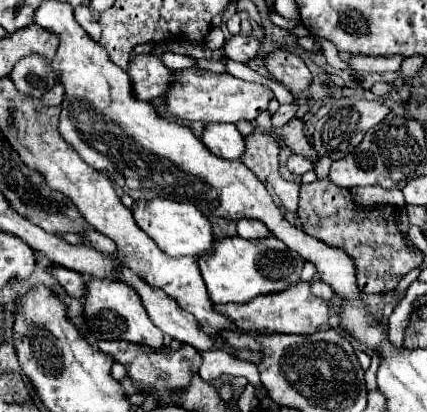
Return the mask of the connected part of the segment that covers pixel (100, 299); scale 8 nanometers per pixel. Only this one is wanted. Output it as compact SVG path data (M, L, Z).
M85 276L85 296L83 296L83 318L91 328L95 340L127 340L147 344L151 348L163 346L163 332L149 320L145 306L133 286L123 284L121 280Z

